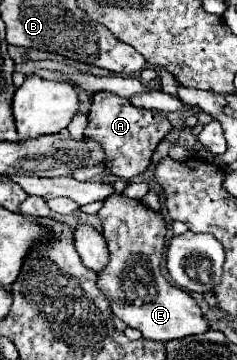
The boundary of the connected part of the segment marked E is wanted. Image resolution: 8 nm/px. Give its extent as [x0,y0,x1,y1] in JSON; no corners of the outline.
[97,195,209,341]

